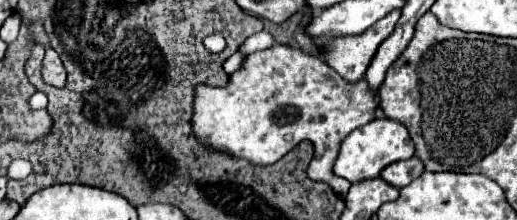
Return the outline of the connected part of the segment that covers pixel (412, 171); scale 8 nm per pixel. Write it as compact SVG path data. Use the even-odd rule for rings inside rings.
M412 156L408 160L400 160L400 162L394 162L388 168L384 168L380 178L396 188L404 188L412 180L416 180L422 172L424 172L424 164L416 156Z

